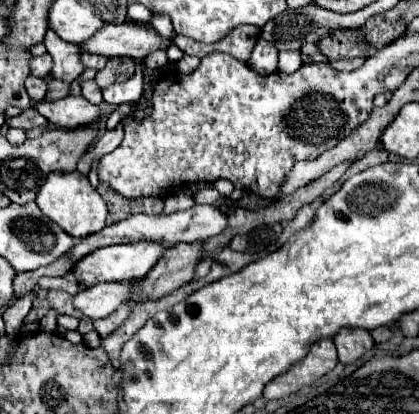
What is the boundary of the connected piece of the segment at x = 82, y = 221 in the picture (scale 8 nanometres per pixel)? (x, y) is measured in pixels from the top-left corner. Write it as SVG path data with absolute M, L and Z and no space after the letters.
M79 172L51 174L37 194L37 206L47 218L51 218L55 224L59 224L73 238L89 236L107 224L107 206L105 206L103 198L99 196L97 190L91 188L87 176L83 176Z

